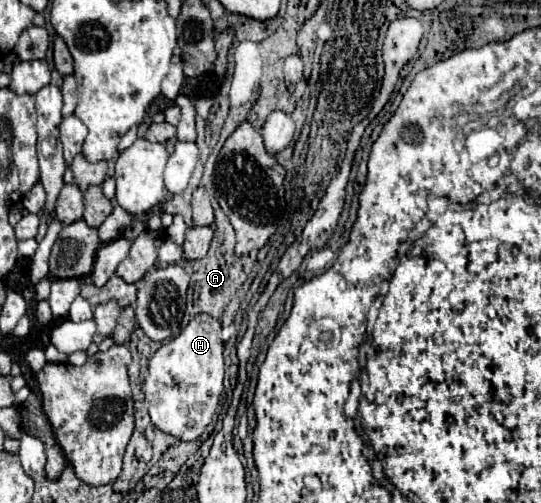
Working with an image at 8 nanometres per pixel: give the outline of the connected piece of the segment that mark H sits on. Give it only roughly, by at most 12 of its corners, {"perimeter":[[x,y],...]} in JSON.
{"perimeter":[[199,314],[149,362],[151,422],[197,440],[223,392],[221,322]]}

